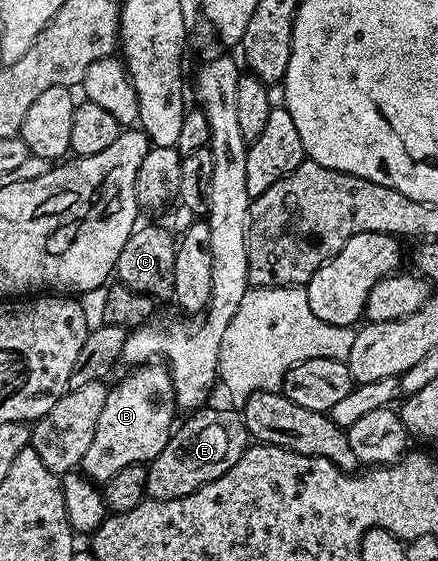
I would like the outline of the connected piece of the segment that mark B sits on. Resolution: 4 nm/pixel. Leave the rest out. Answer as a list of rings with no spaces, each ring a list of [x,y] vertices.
[[[150,361],[134,371],[137,371],[134,375],[109,387],[103,414],[99,416],[99,429],[95,429],[95,441],[91,441],[87,453],[83,453],[80,470],[98,485],[111,481],[111,477],[115,477],[119,469],[127,469],[127,465],[152,463],[159,453],[163,453],[175,427],[173,418],[179,411],[175,406],[177,394],[168,366]]]

